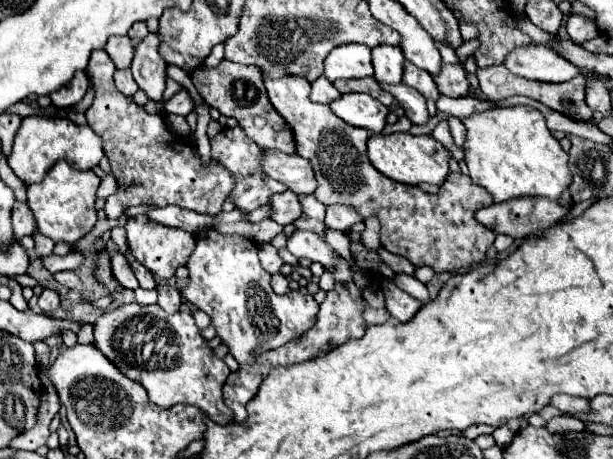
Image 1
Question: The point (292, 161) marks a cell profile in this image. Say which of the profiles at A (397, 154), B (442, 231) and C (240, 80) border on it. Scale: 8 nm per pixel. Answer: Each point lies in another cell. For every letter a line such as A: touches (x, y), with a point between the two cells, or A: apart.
A: apart
B: touches (312, 170)
C: touches (279, 151)

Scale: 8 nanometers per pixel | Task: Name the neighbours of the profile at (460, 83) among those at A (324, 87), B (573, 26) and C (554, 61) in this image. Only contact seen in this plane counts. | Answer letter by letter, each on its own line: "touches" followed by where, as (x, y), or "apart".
A: apart
B: apart
C: apart

